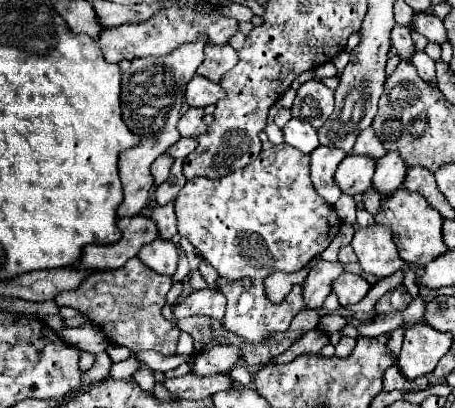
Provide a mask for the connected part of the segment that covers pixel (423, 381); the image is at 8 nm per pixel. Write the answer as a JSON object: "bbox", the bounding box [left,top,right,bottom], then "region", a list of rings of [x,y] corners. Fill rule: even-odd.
{"bbox":[384,366,430,392],"region":[[[390,366],[384,374],[384,390],[392,392],[392,390],[400,390],[400,392],[420,392],[426,390],[430,386],[428,378],[416,378],[416,380],[408,380],[400,374],[400,370],[396,366]]]}

